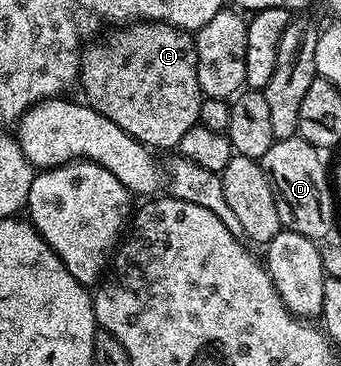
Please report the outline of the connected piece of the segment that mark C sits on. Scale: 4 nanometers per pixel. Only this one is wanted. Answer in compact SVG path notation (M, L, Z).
M132 22L115 30L118 31L107 42L87 45L82 50L80 87L86 93L85 101L108 116L112 124L124 128L124 132L131 134L137 142L142 142L155 151L173 151L180 140L184 140L184 132L198 125L198 113L204 97L198 83L195 35L166 22Z

